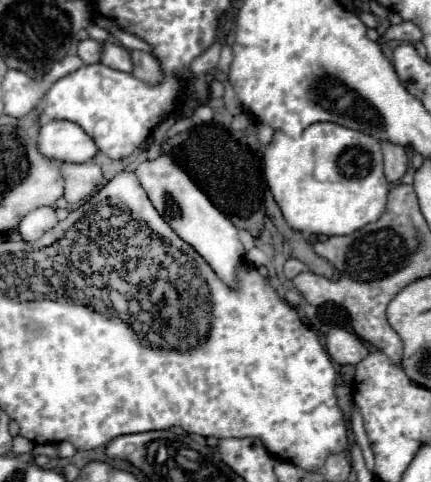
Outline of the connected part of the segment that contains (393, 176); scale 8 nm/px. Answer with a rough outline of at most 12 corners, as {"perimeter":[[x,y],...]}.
{"perimeter":[[381,142],[385,176],[391,182],[407,172],[405,148]]}

